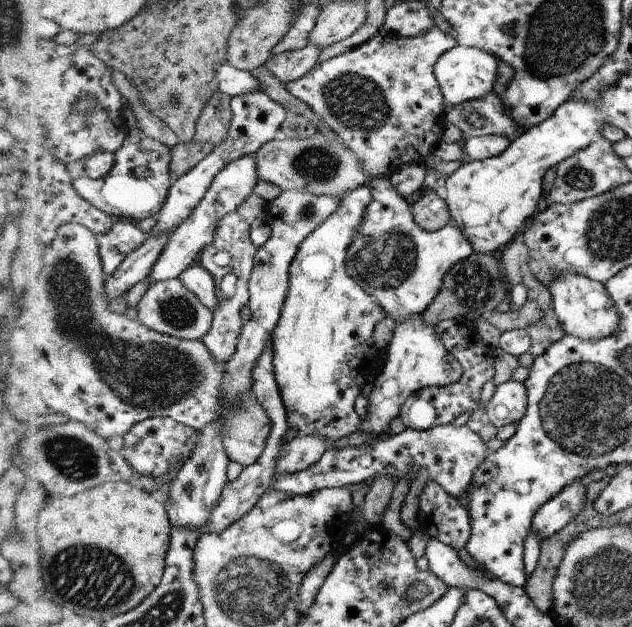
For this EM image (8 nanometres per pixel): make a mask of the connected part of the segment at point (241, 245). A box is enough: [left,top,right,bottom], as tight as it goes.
[201,211,259,361]

